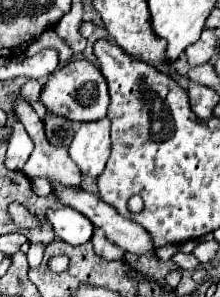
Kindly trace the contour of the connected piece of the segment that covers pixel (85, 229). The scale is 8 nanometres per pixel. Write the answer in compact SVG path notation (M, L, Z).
M62 207L62 209L46 209L46 219L52 225L58 239L70 245L82 245L90 241L94 233L94 225L76 209Z

